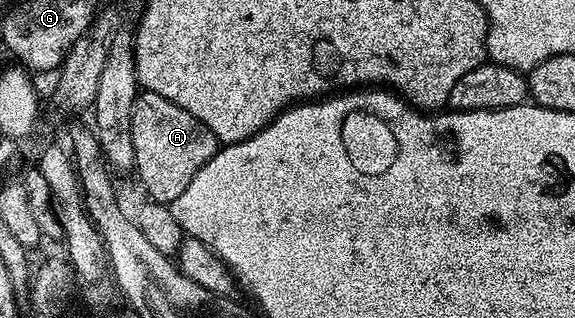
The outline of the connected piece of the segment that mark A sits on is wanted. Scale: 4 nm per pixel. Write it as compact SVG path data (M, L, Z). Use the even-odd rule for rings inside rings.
M147 90L137 91L134 106L130 110L130 126L134 142L135 175L140 175L140 184L145 188L147 199L157 200L169 206L190 186L190 178L210 162L218 150L216 135L194 114L182 110L174 102Z

